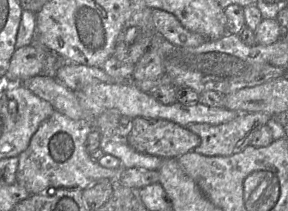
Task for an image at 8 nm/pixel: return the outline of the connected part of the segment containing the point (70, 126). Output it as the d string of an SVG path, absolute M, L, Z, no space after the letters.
M54 111L39 125L28 147L18 155L16 184L25 188L30 195L58 188L84 190L93 183L104 180L117 184L122 169L100 166L97 160L104 155L101 148L90 153L86 150L87 136L93 128L90 121L73 120Z

